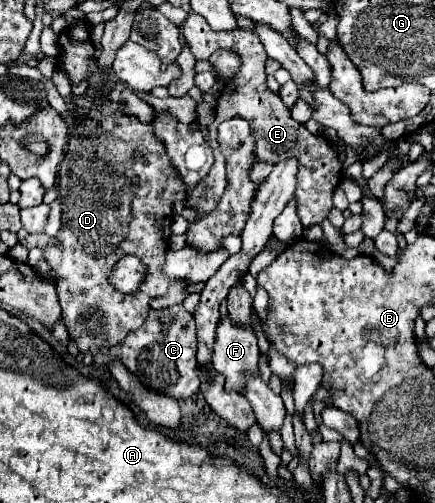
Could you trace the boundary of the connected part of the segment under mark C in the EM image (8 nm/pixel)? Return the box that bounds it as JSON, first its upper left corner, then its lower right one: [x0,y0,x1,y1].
[96,305,198,399]

